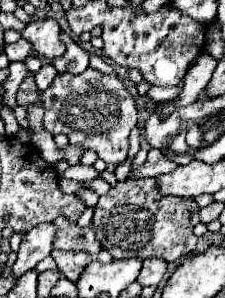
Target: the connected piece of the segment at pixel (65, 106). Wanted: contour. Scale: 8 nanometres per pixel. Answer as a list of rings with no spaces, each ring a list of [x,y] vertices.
[[[92,67],[80,75],[58,73],[46,91],[38,91],[34,74],[29,72],[19,87],[17,103],[24,107],[28,103],[42,103],[46,131],[52,135],[64,133],[72,145],[94,149],[102,161],[118,165],[128,157],[128,135],[138,119],[134,97],[130,95],[130,103],[120,101],[118,93],[122,91],[124,85],[116,75],[104,75]]]

